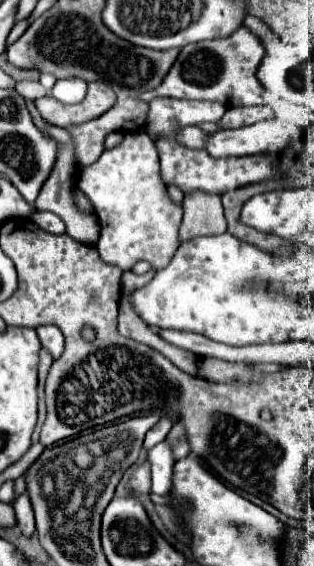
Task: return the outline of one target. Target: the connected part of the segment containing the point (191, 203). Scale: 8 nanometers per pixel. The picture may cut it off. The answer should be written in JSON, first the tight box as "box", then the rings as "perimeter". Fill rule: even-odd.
{"box":[180,193,226,243],"perimeter":[[[190,193],[183,201],[180,243],[202,235],[220,235],[226,231],[226,219],[221,196],[210,193]]]}

